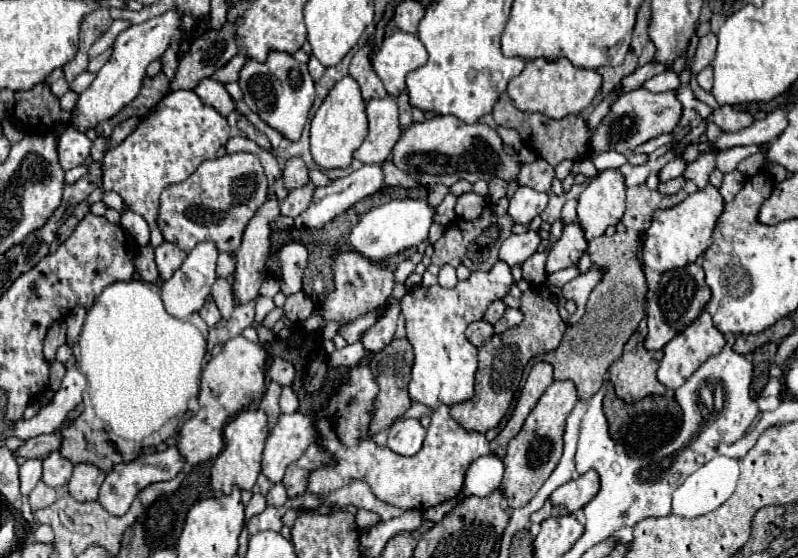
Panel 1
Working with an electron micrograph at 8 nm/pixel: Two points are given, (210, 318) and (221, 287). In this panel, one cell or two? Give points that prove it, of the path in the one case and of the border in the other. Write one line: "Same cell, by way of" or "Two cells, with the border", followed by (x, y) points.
Two cells, with the border (210, 299), (214, 300), (214, 303), (216, 303), (217, 308), (220, 310), (221, 316), (223, 317), (223, 321)

